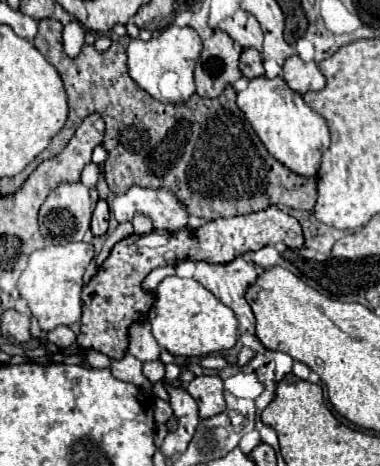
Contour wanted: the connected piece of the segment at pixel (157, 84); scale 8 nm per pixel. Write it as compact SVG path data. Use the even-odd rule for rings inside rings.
M168 26L160 34L152 36L148 42L140 38L132 38L126 46L128 56L128 74L130 78L146 90L152 98L168 104L186 102L194 94L194 64L202 52L202 40L194 28L180 28L180 26Z

